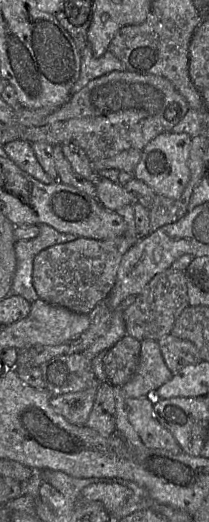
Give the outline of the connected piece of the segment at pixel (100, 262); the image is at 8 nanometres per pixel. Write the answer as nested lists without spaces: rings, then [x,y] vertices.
[[[124,236],[108,240],[79,237],[42,250],[34,258],[32,274],[39,299],[75,313],[89,314],[111,292],[122,257],[140,239]]]

